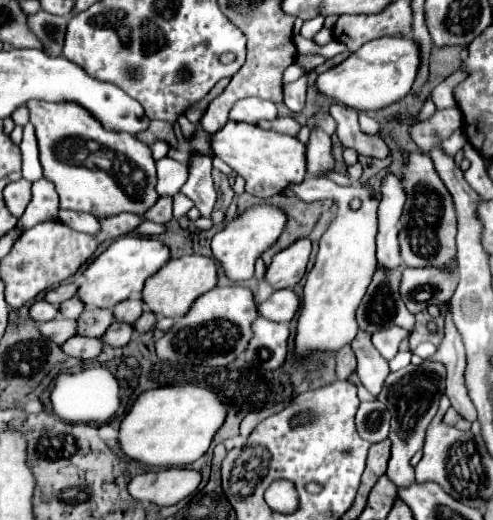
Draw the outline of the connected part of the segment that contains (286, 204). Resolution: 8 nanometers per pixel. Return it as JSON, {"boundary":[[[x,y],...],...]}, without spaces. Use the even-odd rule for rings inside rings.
{"boundary":[[[274,195],[272,199],[266,199],[264,203],[274,203],[276,207],[286,209],[286,215],[288,215],[288,225],[286,225],[284,233],[280,235],[280,239],[276,241],[276,245],[270,247],[270,249],[262,255],[266,267],[268,267],[268,263],[272,261],[272,257],[274,257],[276,253],[280,253],[282,249],[286,249],[286,247],[292,245],[294,241],[310,235],[310,231],[312,231],[314,225],[318,223],[320,215],[332,207],[332,201],[330,201],[330,199],[306,203],[306,201],[300,201],[300,199],[290,197],[290,195]]]}

